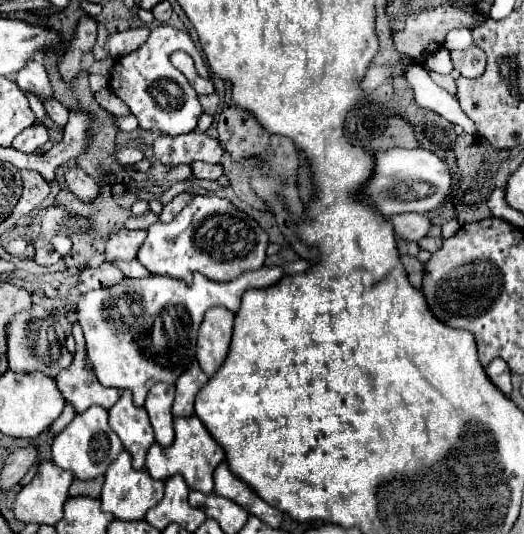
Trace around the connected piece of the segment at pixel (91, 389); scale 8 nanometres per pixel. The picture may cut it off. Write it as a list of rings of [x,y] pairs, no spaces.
[[[77,321],[73,323],[73,337],[77,341],[77,355],[73,357],[71,367],[57,375],[57,389],[61,391],[65,401],[73,403],[77,413],[83,413],[91,405],[111,409],[119,399],[121,391],[103,387],[97,377],[85,369],[85,363],[81,361],[81,351],[85,351],[85,339],[81,335],[81,327],[77,327]]]

